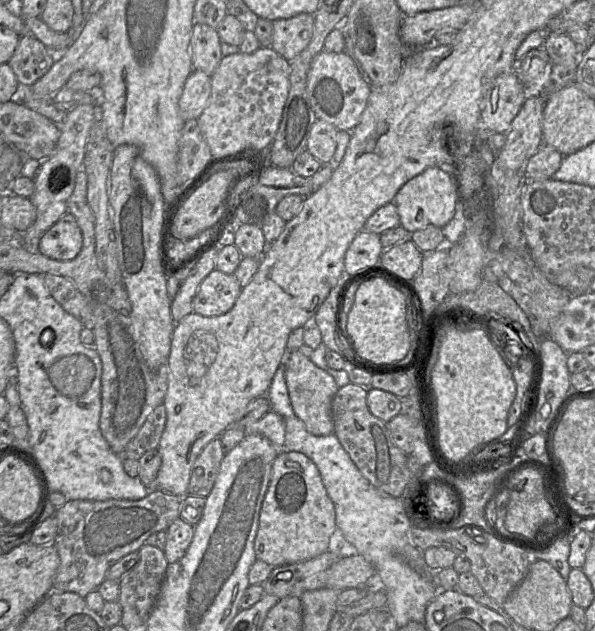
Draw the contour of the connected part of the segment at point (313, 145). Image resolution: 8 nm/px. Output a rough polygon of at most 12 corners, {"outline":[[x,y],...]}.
{"outline":[[317,119],[307,151],[322,165],[333,163],[338,129]]}

